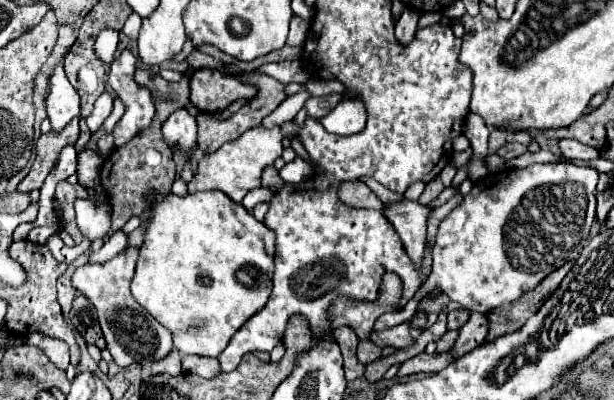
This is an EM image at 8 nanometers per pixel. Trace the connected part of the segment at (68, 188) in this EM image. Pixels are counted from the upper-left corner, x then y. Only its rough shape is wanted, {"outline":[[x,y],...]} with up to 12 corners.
{"outline":[[62,181],[56,187],[54,203],[62,229],[80,243],[74,201],[88,197],[79,183]]}

